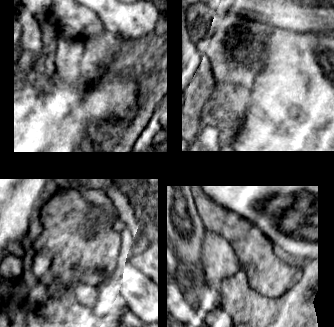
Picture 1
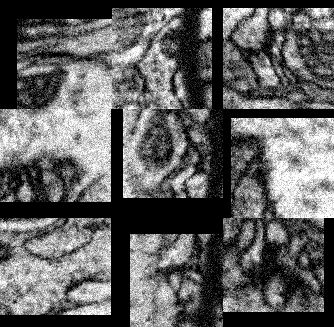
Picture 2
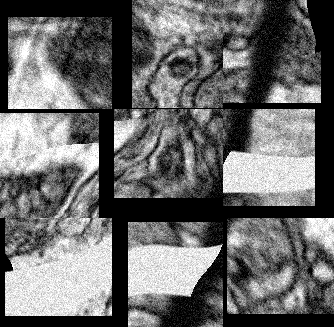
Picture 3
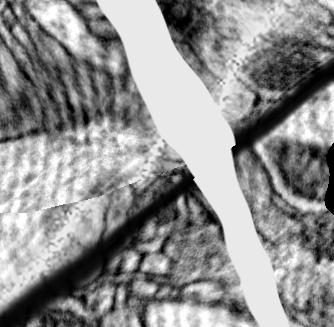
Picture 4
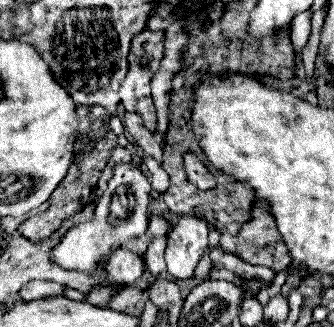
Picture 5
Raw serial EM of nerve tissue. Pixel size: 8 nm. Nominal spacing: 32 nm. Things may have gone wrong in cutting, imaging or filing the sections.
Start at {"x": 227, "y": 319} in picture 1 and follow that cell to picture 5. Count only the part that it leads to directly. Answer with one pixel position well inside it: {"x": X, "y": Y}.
{"x": 125, "y": 267}

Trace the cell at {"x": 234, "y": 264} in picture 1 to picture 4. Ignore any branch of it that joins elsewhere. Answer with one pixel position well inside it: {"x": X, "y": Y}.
{"x": 195, "y": 211}

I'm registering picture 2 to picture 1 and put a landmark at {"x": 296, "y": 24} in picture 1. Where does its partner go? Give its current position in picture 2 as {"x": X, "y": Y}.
{"x": 88, "y": 49}

